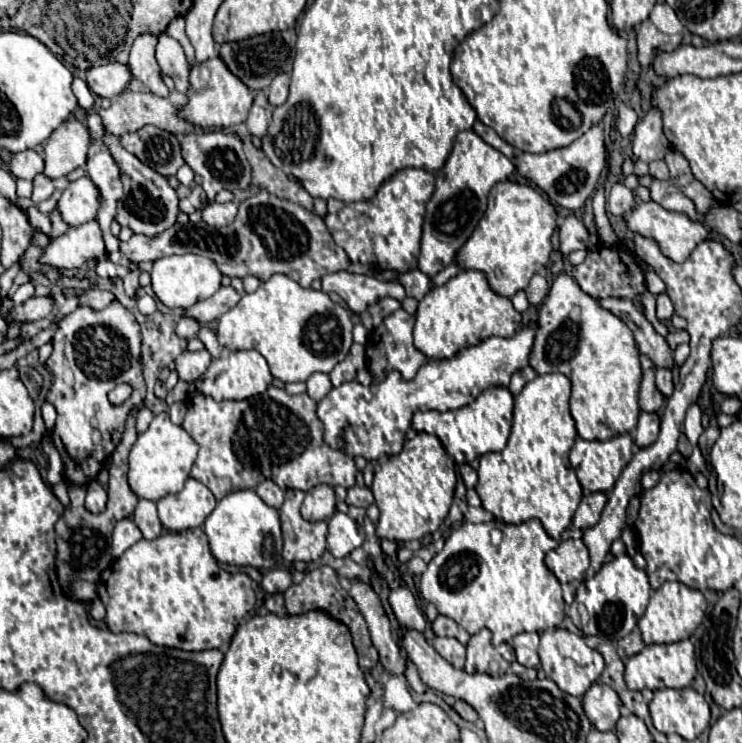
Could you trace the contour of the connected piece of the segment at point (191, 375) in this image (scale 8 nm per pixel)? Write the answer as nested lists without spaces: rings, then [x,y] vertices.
[[[207,349],[195,351],[195,353],[185,351],[185,353],[181,353],[181,355],[175,359],[175,363],[177,363],[177,373],[179,373],[179,377],[181,377],[183,381],[191,383],[193,379],[201,377],[201,375],[207,371],[207,367],[209,367],[209,363],[211,363],[211,355],[209,355]]]

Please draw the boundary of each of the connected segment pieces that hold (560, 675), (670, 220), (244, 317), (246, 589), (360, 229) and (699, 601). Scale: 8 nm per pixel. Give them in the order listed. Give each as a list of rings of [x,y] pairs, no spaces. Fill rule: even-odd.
[[[553,629],[553,631],[541,633],[539,659],[541,659],[545,675],[553,679],[559,689],[575,697],[583,697],[583,693],[589,689],[589,685],[593,685],[599,679],[605,667],[601,653],[597,649],[591,649],[581,635],[569,633],[567,629]]]
[[[649,201],[649,203],[639,203],[639,205],[631,211],[631,217],[627,219],[627,227],[629,227],[633,233],[637,233],[637,235],[643,235],[643,237],[653,239],[653,241],[659,245],[661,253],[663,253],[665,257],[669,257],[671,261],[675,261],[675,263],[683,263],[683,261],[691,255],[691,251],[695,249],[695,245],[701,243],[701,241],[705,241],[705,237],[707,237],[707,233],[709,233],[709,227],[707,227],[707,225],[703,225],[703,223],[699,223],[699,221],[691,221],[691,219],[689,219],[687,215],[683,215],[683,213],[667,211],[667,209],[663,209],[661,205],[653,203],[653,201]]]
[[[273,275],[269,281],[261,283],[261,287],[255,293],[245,293],[233,309],[229,309],[225,315],[219,317],[217,339],[219,345],[231,351],[243,351],[243,349],[259,351],[267,359],[271,375],[285,383],[291,383],[291,381],[307,381],[317,371],[329,373],[337,363],[341,363],[353,343],[351,329],[353,323],[349,313],[341,305],[333,303],[327,293],[305,289],[287,275]]]
[[[201,527],[187,529],[183,533],[163,533],[155,541],[137,541],[101,573],[97,595],[107,609],[105,625],[109,631],[145,635],[155,645],[183,651],[221,649],[231,641],[237,625],[255,607],[257,601],[253,581],[247,573],[227,573],[219,567],[217,559],[209,551],[209,543]]]
[[[401,169],[381,185],[373,199],[349,203],[339,213],[327,213],[323,219],[335,243],[345,249],[353,263],[357,257],[361,263],[371,263],[379,269],[397,269],[399,273],[407,273],[417,269],[425,205],[431,199],[433,191],[435,177],[429,171]]]
[[[677,581],[663,583],[659,589],[653,591],[645,613],[637,623],[641,629],[643,641],[647,645],[651,645],[651,643],[675,643],[681,639],[689,639],[691,633],[699,627],[703,615],[706,614],[707,606],[703,591],[691,589],[691,587],[677,583]]]

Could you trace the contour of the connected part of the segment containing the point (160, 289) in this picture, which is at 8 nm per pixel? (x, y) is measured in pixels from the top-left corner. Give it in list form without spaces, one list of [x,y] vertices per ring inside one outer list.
[[[169,255],[153,261],[151,285],[159,301],[165,303],[169,309],[187,309],[193,307],[199,299],[211,297],[221,287],[221,271],[211,259],[199,255]]]

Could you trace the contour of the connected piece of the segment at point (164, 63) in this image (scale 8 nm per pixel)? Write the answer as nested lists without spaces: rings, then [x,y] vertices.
[[[161,33],[157,37],[157,63],[165,75],[175,83],[175,89],[185,93],[189,89],[189,63],[181,45],[169,35]]]

